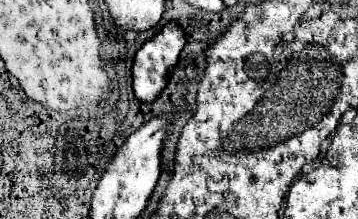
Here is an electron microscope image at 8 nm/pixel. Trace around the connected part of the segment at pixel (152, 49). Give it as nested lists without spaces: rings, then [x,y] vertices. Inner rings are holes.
[[[168,22],[156,36],[152,36],[134,56],[134,66],[132,66],[132,90],[136,94],[136,98],[140,102],[152,102],[156,100],[156,96],[162,92],[162,88],[166,86],[176,62],[178,62],[178,56],[184,48],[184,42],[186,42],[186,36],[184,36],[184,30],[180,28],[180,24],[176,22]]]

